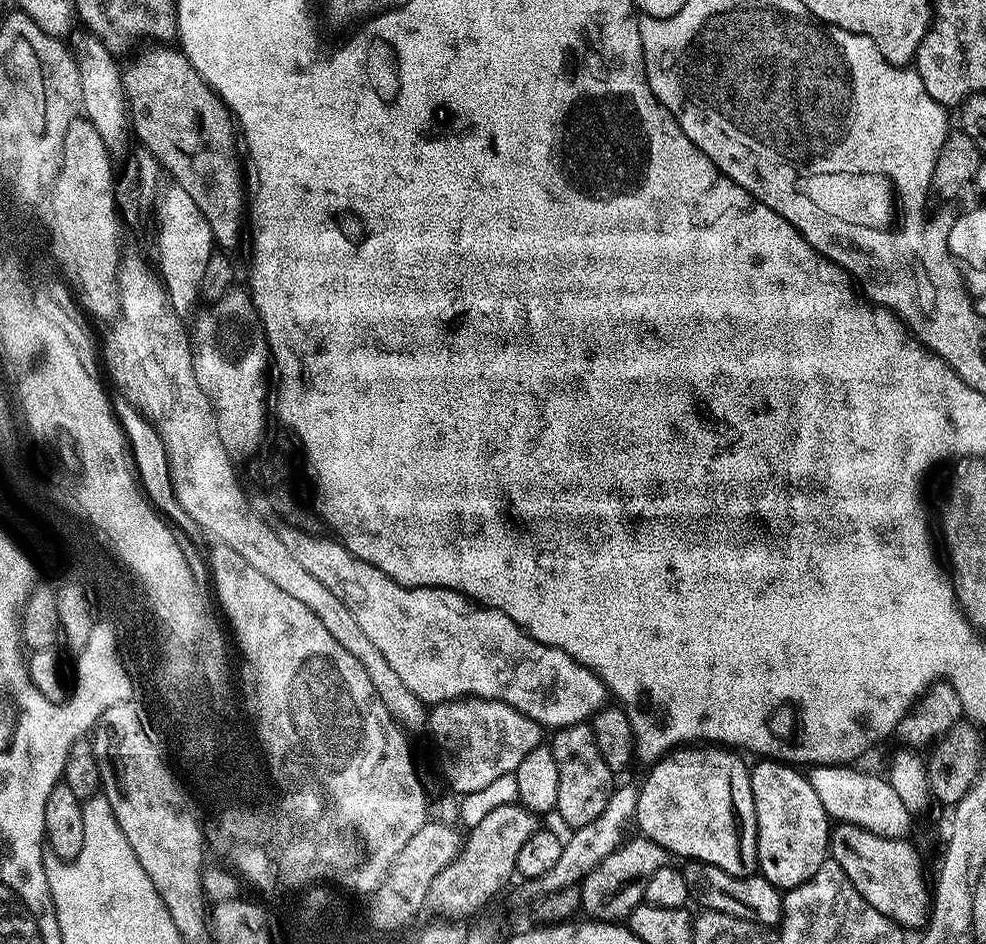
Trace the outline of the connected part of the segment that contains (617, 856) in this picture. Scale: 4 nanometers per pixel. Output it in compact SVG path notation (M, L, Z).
M636 834L633 840L625 839L615 848L579 885L580 908L585 917L596 922L624 922L644 899L644 887L651 876L660 868L669 867L670 854L658 842L643 834Z

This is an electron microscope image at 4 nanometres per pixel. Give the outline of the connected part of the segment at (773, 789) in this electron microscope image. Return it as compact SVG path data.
M761 759L751 765L759 875L781 890L802 886L830 856L830 819L807 775L793 765Z

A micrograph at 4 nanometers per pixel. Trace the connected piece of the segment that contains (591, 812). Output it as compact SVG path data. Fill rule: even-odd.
M589 723L557 729L551 736L548 745L558 763L558 802L554 810L568 829L575 830L589 825L602 814L614 788L614 773L603 762Z

